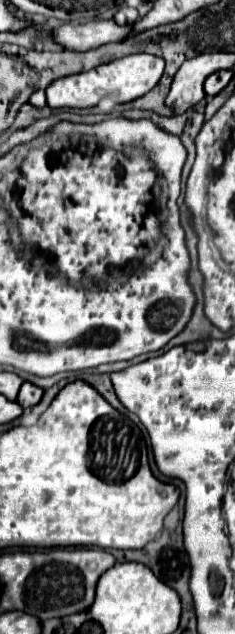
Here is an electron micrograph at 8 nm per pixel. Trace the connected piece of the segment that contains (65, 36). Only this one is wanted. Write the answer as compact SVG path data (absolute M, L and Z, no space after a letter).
M96 20L90 24L64 24L54 32L54 38L68 50L90 50L108 42L120 42L132 34L134 24L116 24L110 20Z

